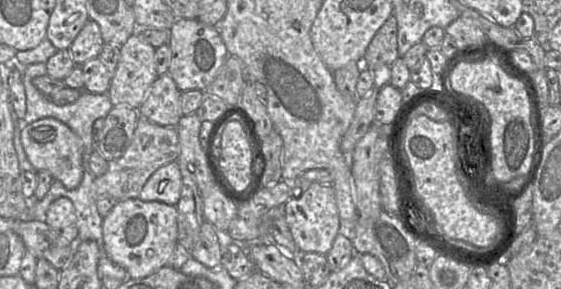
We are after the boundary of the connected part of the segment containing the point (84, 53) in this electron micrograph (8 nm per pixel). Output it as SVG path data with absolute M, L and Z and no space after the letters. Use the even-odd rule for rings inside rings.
M89 19L68 50L75 64L82 65L91 59L97 58L104 43L99 25Z

